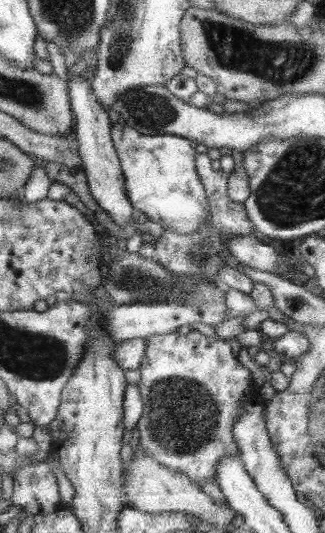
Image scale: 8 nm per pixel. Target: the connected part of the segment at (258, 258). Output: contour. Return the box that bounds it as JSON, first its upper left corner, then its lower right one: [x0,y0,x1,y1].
[229,234,281,273]

